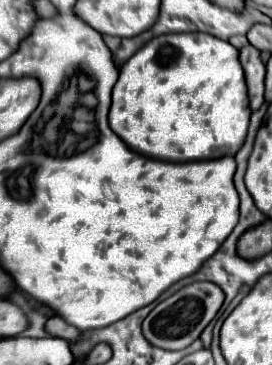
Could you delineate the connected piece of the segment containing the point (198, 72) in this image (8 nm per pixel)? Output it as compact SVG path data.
M173 33L155 37L121 67L109 125L129 149L183 163L235 155L245 143L249 117L239 51L207 33Z

